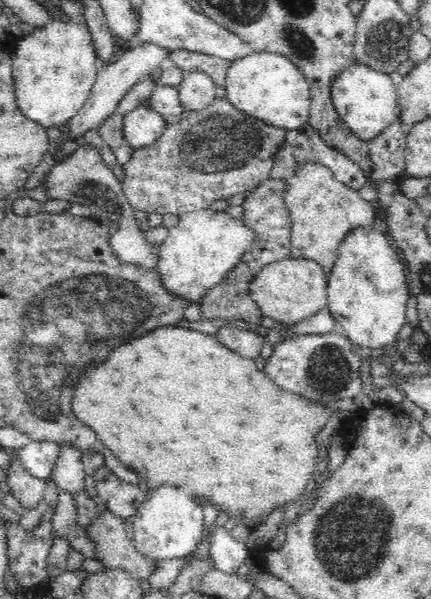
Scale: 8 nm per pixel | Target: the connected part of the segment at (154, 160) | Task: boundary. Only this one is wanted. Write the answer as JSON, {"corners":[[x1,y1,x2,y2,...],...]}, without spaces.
{"corners":[[216,97,211,103,211,106,203,110,184,111,179,122,176,122,174,125,166,125,163,135,157,141,145,148,132,152,131,158,123,164,126,174,122,182,124,193,127,195,127,198,134,208,146,213,157,212,163,215,171,213,180,217,190,212,208,209,215,200,228,199,231,198,231,196,235,196,235,194,251,191,257,188,263,181,266,181,269,178,269,174,271,174,275,162,275,155,279,152,279,149,285,145,285,136,285,131,265,125,259,119,248,117,245,113,237,110,226,98]]}

